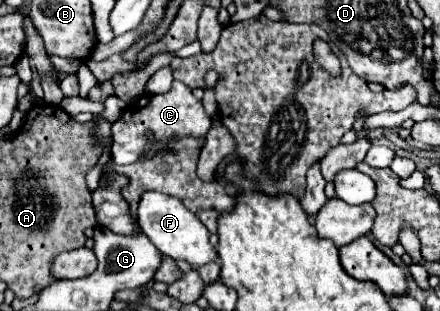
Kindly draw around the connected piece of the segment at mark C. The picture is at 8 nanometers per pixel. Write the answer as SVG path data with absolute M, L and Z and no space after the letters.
M173 80L173 86L165 94L155 94L155 96L143 96L137 102L129 104L127 110L121 114L121 118L111 126L113 132L113 148L111 156L117 164L131 164L145 156L145 146L147 146L147 136L145 130L153 130L155 138L163 142L173 142L179 140L179 136L197 136L203 138L207 130L211 128L211 118L207 116L201 100L197 100L191 94L191 88Z

